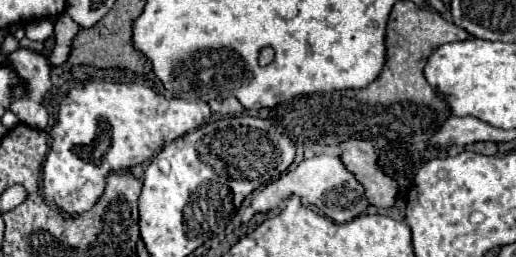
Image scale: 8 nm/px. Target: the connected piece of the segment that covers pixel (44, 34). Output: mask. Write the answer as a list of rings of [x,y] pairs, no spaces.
[[[39,20],[39,22],[33,22],[27,26],[27,38],[31,38],[31,40],[43,42],[51,34],[53,34],[53,24],[49,20]]]

